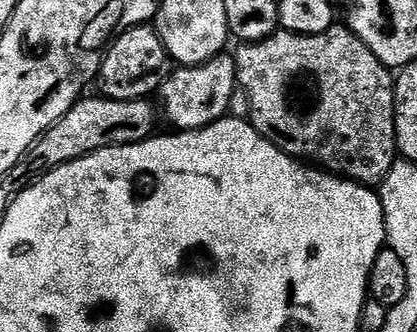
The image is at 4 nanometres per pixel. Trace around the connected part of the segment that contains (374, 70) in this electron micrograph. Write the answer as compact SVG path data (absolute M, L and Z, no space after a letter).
M334 25L331 29L327 29L327 33L319 33L318 35L296 35L290 31L278 30L276 35L267 37L258 43L247 43L238 46L238 51L235 51L235 58L237 60L237 85L240 90L247 93L249 98L249 117L248 120L253 124L253 128L259 132L267 141L271 141L281 151L286 151L288 155L293 156L298 161L304 161L309 165L316 165L318 168L324 169L326 172L332 173L342 179L352 179L355 183L362 185L380 185L384 183L386 177L391 173L393 164L398 162L399 152L397 150L397 92L395 90L395 75L388 67L384 67L379 61L379 57L375 57L375 53L371 53L371 49L367 49L367 45L363 45L363 41L359 41L359 37L354 31L350 31L348 26Z

